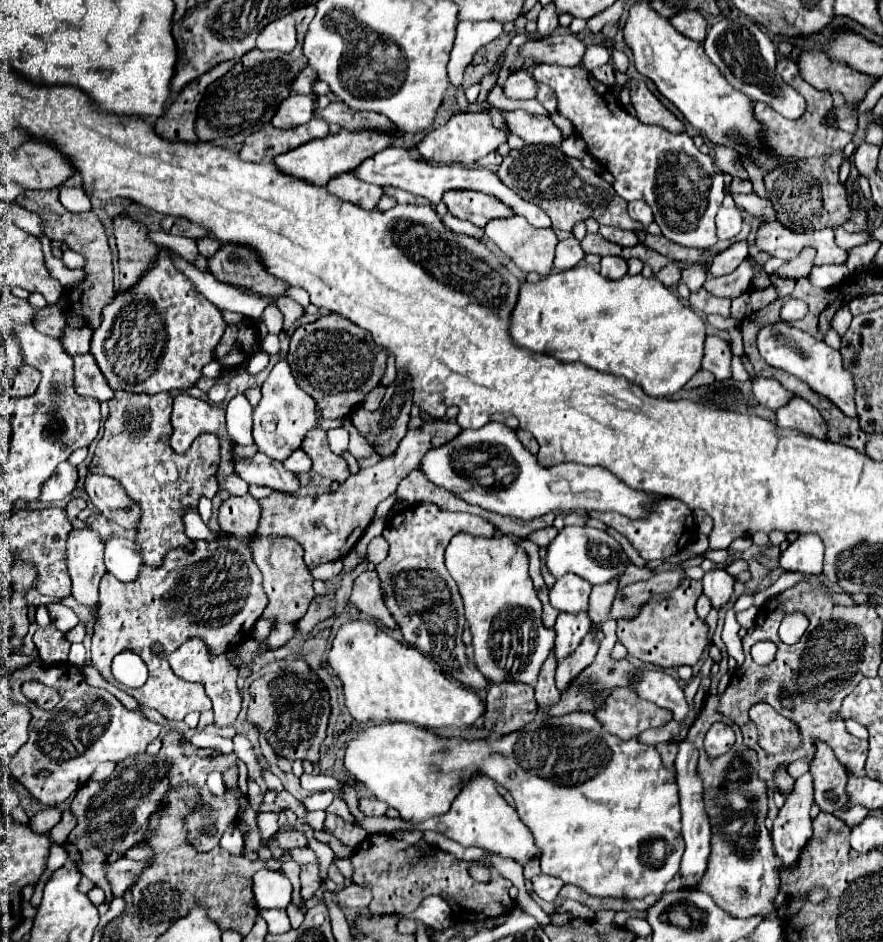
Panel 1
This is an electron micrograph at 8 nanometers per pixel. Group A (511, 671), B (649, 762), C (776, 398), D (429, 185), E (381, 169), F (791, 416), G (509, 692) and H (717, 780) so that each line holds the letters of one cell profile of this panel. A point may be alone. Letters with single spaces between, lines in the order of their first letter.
A
B
C
D E
F
G
H

